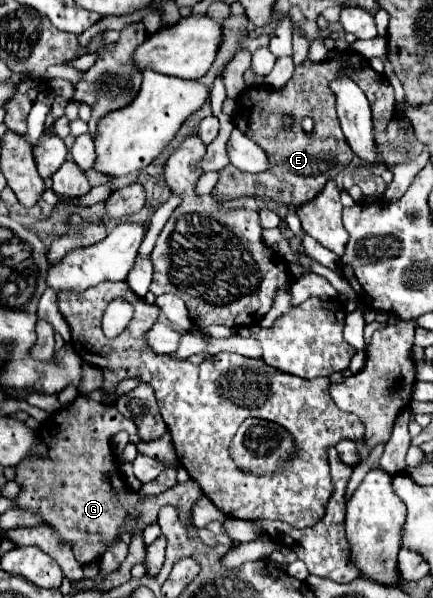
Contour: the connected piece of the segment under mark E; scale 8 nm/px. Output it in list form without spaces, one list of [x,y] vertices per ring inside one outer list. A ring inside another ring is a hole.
[[[306,59],[294,69],[294,75],[284,87],[272,89],[266,85],[250,87],[248,95],[262,95],[258,105],[250,107],[250,127],[248,133],[254,133],[254,143],[262,145],[268,155],[268,163],[272,163],[272,171],[262,171],[260,175],[242,173],[232,165],[226,165],[220,173],[220,179],[214,187],[216,197],[258,197],[264,201],[274,201],[284,207],[298,207],[304,201],[310,201],[328,179],[334,179],[350,161],[352,149],[348,147],[344,133],[338,123],[334,93],[328,83],[338,75],[340,61],[326,59],[322,63],[312,63]],[[290,113],[294,117],[294,127],[282,127],[282,115]],[[304,117],[314,119],[314,133],[304,133],[300,121]]]

